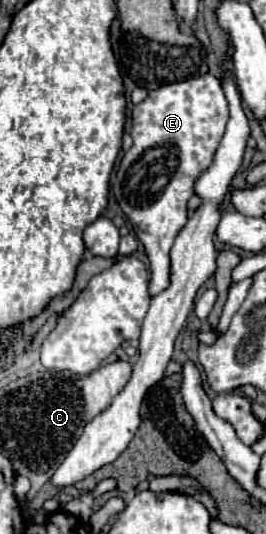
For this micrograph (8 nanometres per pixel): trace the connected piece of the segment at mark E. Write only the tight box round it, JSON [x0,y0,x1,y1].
[112,73,228,297]

